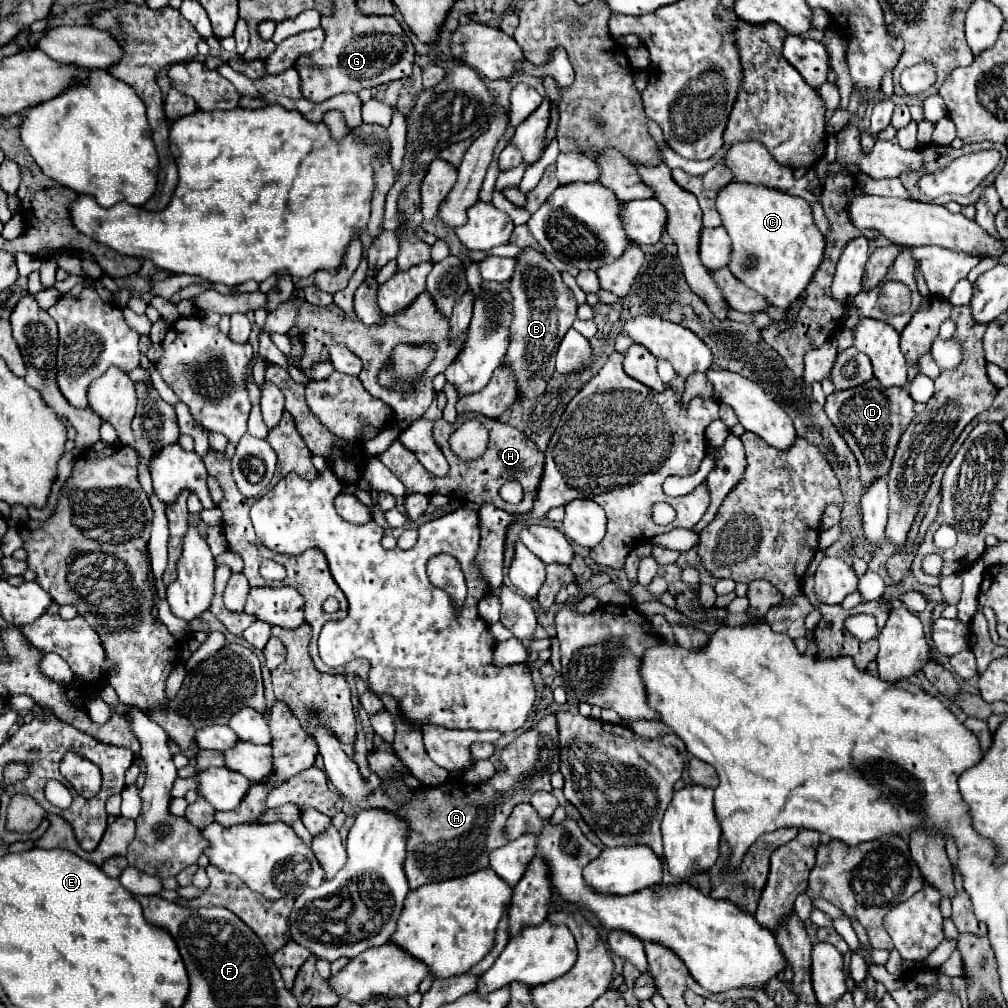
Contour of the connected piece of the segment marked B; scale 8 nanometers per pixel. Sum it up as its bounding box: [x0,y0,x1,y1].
[505,248,577,398]

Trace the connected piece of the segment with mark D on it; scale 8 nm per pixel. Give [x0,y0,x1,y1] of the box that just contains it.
[825,380,915,494]

